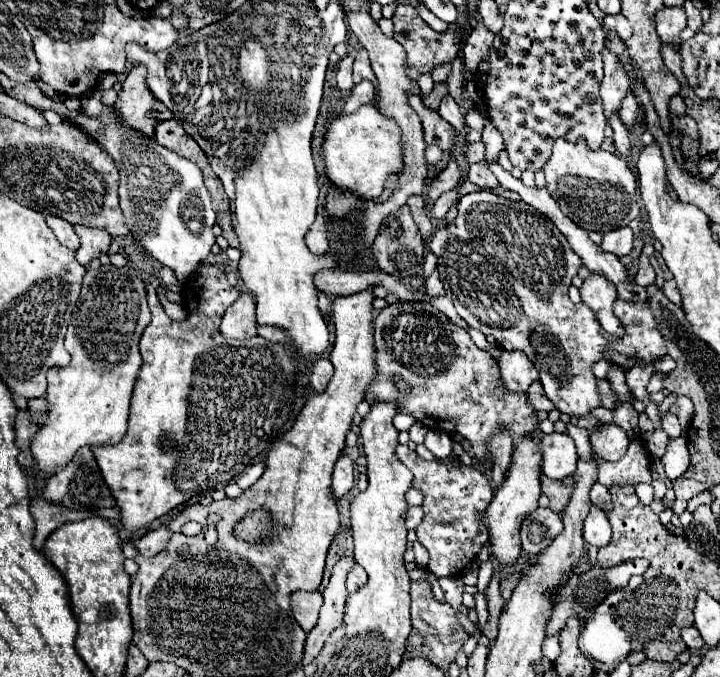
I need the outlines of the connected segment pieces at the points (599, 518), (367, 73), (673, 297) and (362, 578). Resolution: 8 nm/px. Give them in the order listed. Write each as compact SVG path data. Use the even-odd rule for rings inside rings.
M598 507L590 509L582 531L584 531L584 541L588 545L594 545L594 547L608 545L610 537L612 537L612 529L610 529L610 523L608 523L608 517Z
M364 47L356 53L356 59L354 59L354 83L360 83L362 79L370 79L372 83L376 83L374 71L372 71L372 67L370 67L368 51L366 51Z
M668 279L668 281L662 285L662 291L664 291L664 295L666 295L674 305L682 307L682 295L680 295L680 289L678 289L678 285L676 285L674 279Z
M356 563L350 571L348 571L348 579L346 579L346 587L348 587L348 591L352 593L352 591L356 591L358 587L362 587L364 583L366 583L366 571Z

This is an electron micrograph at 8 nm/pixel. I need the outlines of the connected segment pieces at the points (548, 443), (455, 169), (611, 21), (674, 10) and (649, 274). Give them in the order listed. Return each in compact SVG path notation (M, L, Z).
M550 433L542 437L542 473L550 479L566 479L576 471L578 455L570 435Z
M450 159L448 165L446 165L446 169L444 169L444 171L432 181L432 185L430 185L430 203L426 203L426 211L432 209L432 203L434 203L444 191L456 189L456 187L462 183L464 175L466 175L466 173L460 169L458 161L456 161L456 159Z
M620 13L620 15L606 15L606 17L604 17L604 23L606 23L608 27L612 27L622 39L630 39L632 27L630 27L628 19L626 19L622 13Z
M664 7L656 13L656 31L662 43L680 47L680 33L686 29L686 13L682 7Z
M646 243L644 249L642 249L642 255L640 255L640 261L638 261L636 277L634 277L634 281L636 281L638 285L642 285L642 287L650 285L650 283L656 279L656 273L654 273L654 269L652 269L652 265L650 265L650 257L652 257L652 255L654 255L654 247L652 247L652 243Z

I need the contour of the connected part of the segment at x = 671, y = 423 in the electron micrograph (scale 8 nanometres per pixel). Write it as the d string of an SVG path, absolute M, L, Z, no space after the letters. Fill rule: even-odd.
M668 411L664 417L662 417L662 429L668 433L670 439L676 439L682 431L680 427L680 421L678 421L678 415L674 415L672 411Z

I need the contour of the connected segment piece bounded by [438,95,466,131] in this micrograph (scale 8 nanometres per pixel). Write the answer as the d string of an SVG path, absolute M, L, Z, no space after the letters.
M446 95L444 103L440 103L438 113L442 115L442 119L446 119L450 125L454 125L454 129L456 129L456 131L464 131L464 129L466 129L466 119L464 119L464 113L460 111L458 103L456 103L450 95Z

